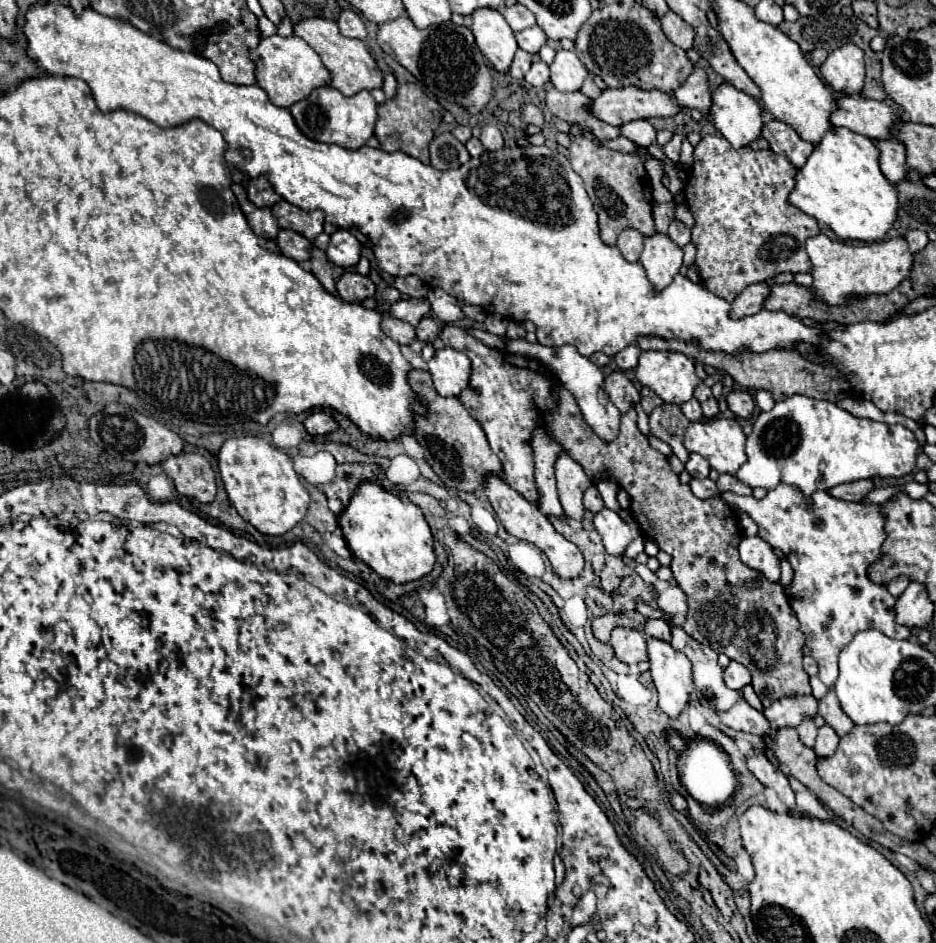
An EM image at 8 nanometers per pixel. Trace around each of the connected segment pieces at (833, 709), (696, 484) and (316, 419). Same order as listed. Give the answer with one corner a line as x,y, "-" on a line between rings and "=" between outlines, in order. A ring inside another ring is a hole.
829,689
829,693
819,701
819,715
827,721
827,725
831,725
835,729
835,733
839,737
847,735
851,729
853,729
853,721
843,713
839,701
837,701
837,695
833,689
=
691,479
689,487
691,487
691,491
693,491
693,493
695,493
699,499
709,499
709,497
717,497
717,495
719,495
715,481
703,483
701,479
=
317,411
317,413
311,413
311,415
303,421
303,427
305,427
305,431
307,431
309,435
319,437
319,435
329,435
329,433
333,433
333,431
337,429
337,423
335,423
335,419
333,419
329,413

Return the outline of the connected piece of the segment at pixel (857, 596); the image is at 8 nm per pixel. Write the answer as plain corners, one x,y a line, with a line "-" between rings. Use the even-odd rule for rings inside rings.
777,485
777,489
767,491
763,499
755,499
753,495
737,495
733,491
721,493
721,499
735,511
747,513
759,525
759,537
765,539
771,547
783,551
787,561
793,567
793,581
785,587
789,605
797,621
801,623
801,631
807,637
807,647
811,657
819,665
819,679
833,687
839,675
837,657
859,631
877,629
893,639
907,639
911,629
895,623
895,597
889,595
885,585
871,583
867,579
867,567
881,557
881,543
885,541
883,531
883,515
879,513
879,505
869,503
849,503
831,497
827,491
815,491
811,495
801,493
801,489
793,489
793,485

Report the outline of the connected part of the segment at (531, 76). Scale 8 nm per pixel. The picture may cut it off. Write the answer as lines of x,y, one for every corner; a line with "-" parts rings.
535,61
531,69
525,73
525,81
533,87
543,87
549,81
549,67
543,61

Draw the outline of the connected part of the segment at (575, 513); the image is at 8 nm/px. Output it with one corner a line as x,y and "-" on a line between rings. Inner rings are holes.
565,451
559,455
555,463
555,477
557,477
559,501
563,505
563,515
567,519
581,521
585,515
583,493
589,485
593,485
593,479

